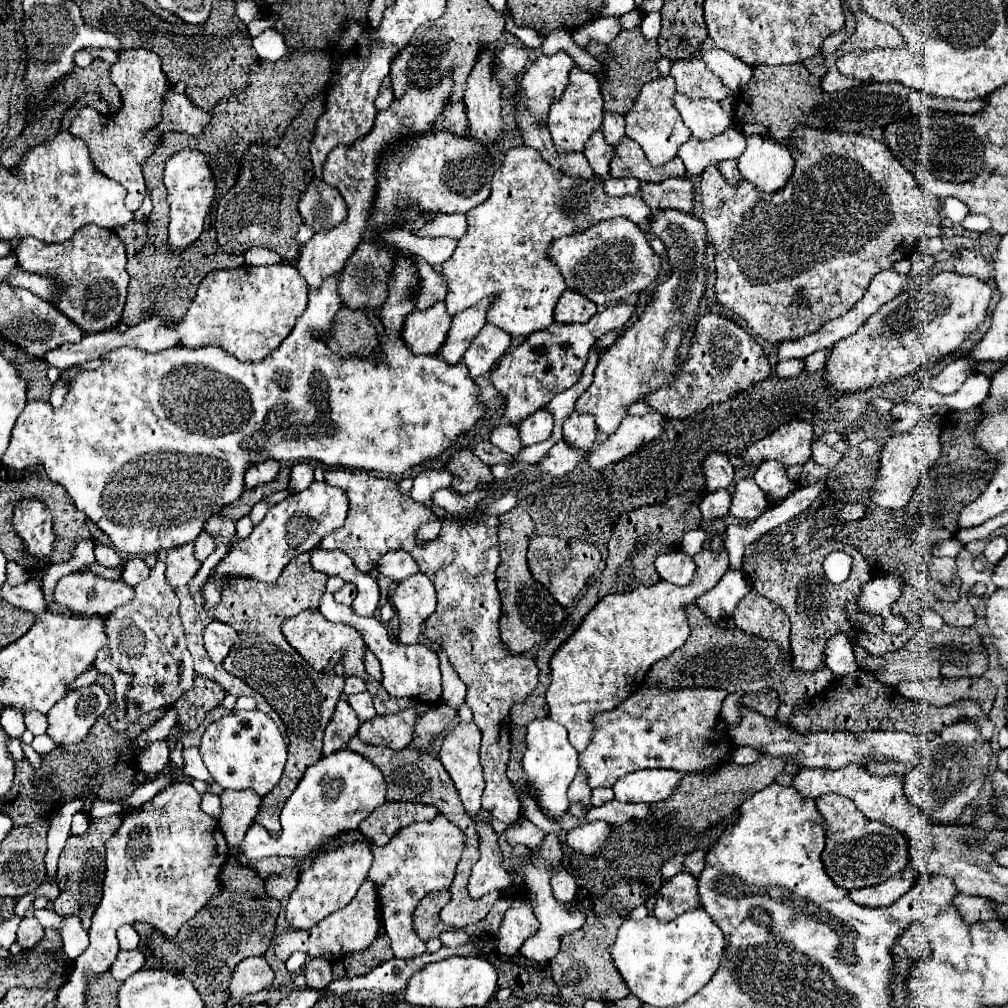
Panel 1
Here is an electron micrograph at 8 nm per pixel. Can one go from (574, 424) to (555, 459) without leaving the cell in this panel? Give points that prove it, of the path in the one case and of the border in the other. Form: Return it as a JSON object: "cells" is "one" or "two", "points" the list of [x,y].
{"cells":"two","points":[[563,439],[566,439],[573,447],[585,450],[589,453]]}

